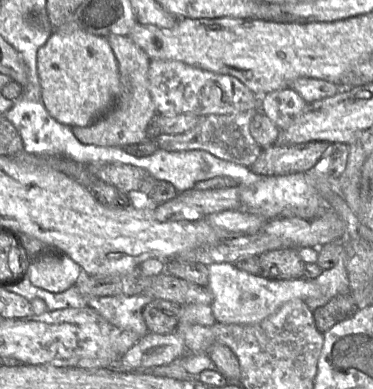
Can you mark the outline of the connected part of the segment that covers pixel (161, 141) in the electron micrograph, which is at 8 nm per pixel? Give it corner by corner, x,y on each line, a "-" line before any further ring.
257,110
201,117
192,129
180,134
161,134
154,141
168,151
204,150
223,160
250,167
263,151
250,133
250,123

